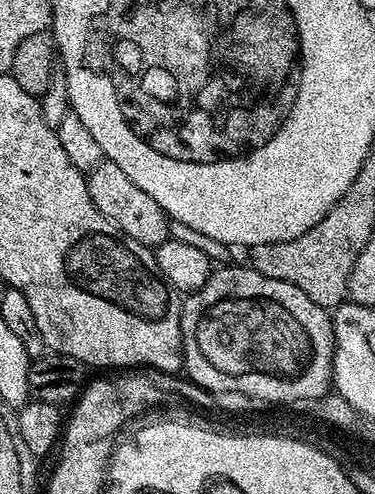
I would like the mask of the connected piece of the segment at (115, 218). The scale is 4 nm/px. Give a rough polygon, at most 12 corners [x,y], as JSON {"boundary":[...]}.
{"boundary":[[115,162],[88,173],[91,202],[154,250],[171,221]]}

